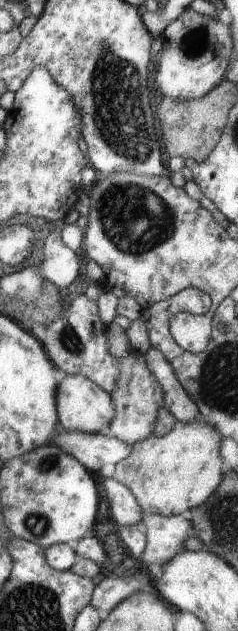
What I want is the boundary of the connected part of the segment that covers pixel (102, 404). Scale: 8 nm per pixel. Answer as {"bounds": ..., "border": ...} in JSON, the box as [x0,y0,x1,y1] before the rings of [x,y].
{"bounds":[58,373,115,433],"border":[[[63,373],[58,389],[59,425],[82,433],[106,433],[115,418],[115,404],[111,395],[82,375]]]}

